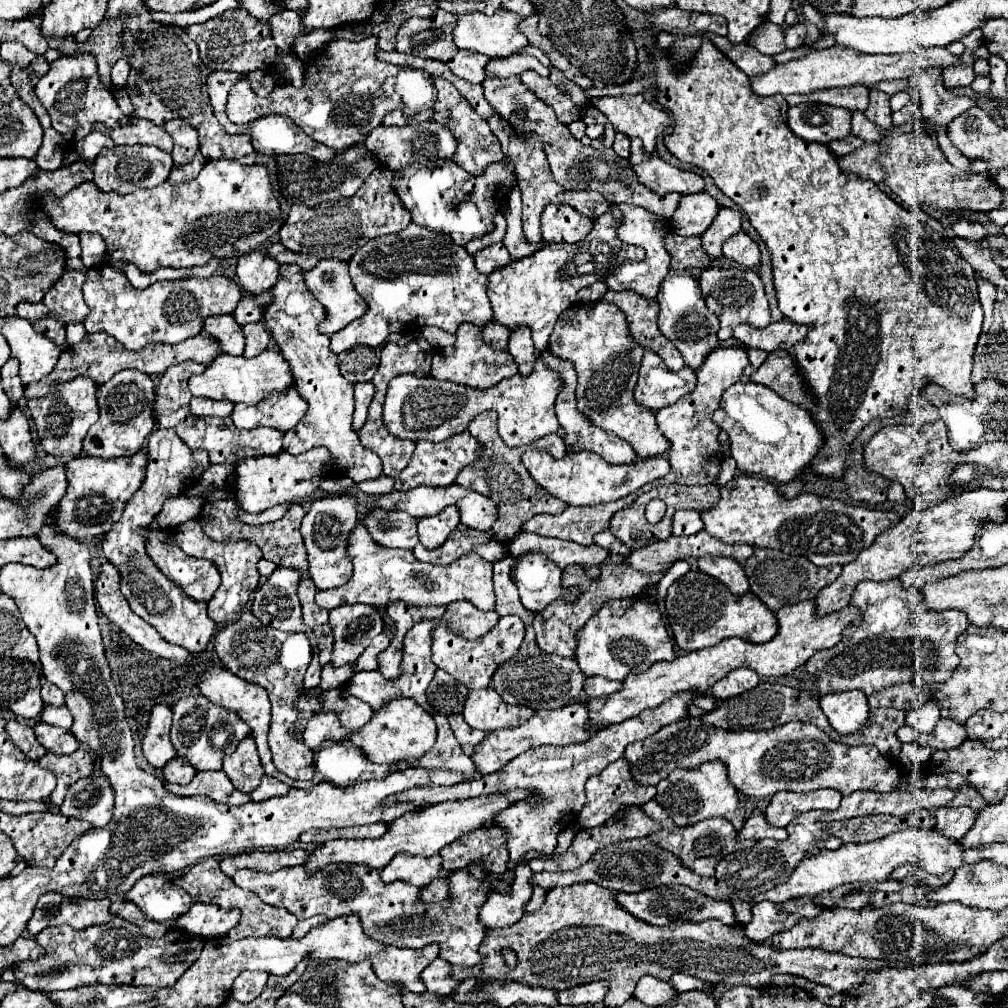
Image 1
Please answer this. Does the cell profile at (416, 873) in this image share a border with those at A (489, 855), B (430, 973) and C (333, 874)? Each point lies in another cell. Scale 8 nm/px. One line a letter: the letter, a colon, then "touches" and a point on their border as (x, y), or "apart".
A: touches (441, 862)
B: apart
C: touches (397, 880)

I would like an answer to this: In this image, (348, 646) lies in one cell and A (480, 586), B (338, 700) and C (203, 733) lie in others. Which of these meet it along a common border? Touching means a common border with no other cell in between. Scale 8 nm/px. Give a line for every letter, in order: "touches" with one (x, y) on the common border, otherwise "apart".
A: touches (355, 603)
B: apart
C: apart

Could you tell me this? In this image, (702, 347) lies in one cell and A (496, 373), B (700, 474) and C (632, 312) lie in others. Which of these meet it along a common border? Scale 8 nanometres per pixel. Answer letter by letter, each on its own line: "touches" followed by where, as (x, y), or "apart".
A: apart
B: touches (705, 358)
C: touches (666, 336)

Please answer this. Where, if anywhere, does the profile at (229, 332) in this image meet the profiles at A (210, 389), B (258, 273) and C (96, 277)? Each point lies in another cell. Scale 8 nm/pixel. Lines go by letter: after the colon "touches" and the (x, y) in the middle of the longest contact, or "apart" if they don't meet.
A: touches (230, 354)
B: apart
C: touches (211, 316)

